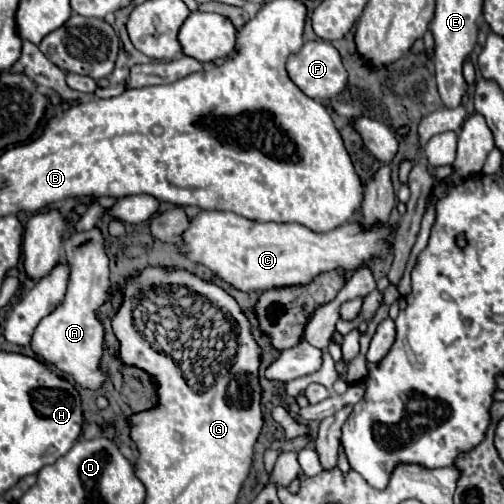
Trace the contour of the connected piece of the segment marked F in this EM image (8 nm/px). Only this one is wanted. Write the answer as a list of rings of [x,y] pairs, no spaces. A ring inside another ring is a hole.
[[[308,41],[308,43],[304,43],[300,53],[296,53],[288,59],[286,71],[288,71],[288,77],[296,83],[296,87],[312,99],[332,99],[346,87],[346,81],[348,81],[348,71],[342,65],[340,53],[328,41]]]

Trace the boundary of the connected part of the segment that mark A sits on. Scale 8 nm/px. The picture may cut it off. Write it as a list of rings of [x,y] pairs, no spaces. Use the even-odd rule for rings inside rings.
[[[98,229],[84,233],[70,233],[64,239],[64,253],[70,265],[70,283],[66,299],[54,309],[48,323],[46,317],[34,331],[32,349],[34,353],[54,365],[62,377],[78,387],[100,389],[106,375],[100,369],[102,347],[104,347],[104,327],[96,317],[96,309],[108,299],[108,257],[102,245],[102,233]]]

